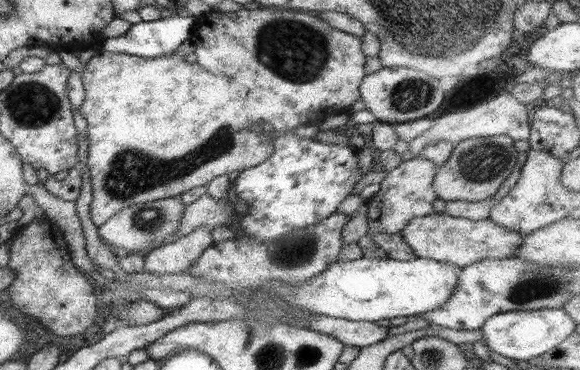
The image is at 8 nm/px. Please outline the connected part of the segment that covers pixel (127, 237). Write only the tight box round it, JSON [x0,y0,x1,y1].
[97,197,185,254]

